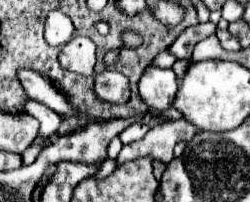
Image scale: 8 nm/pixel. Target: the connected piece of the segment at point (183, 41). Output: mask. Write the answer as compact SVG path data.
M211 22L189 26L189 28L185 28L185 30L179 34L179 38L171 44L169 52L171 52L177 60L191 60L191 52L193 52L193 48L195 48L195 44L201 42L203 38L215 34L215 30L217 30L217 26L211 24Z

